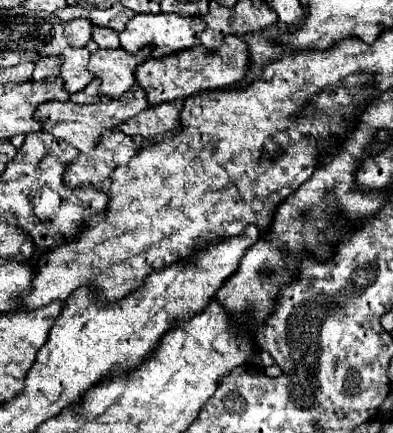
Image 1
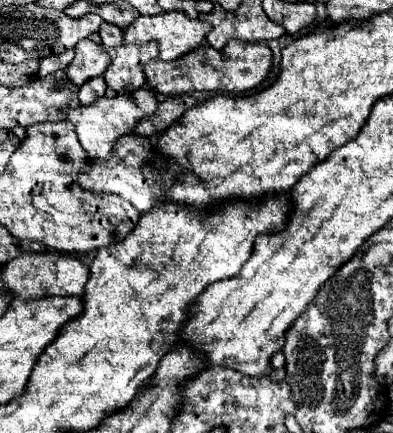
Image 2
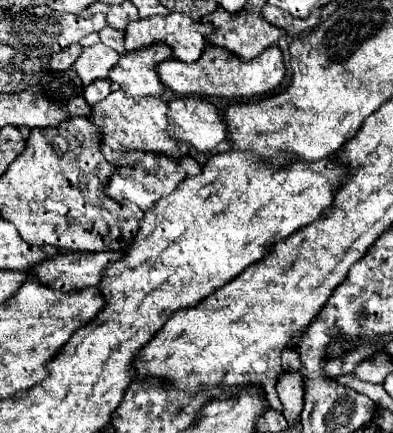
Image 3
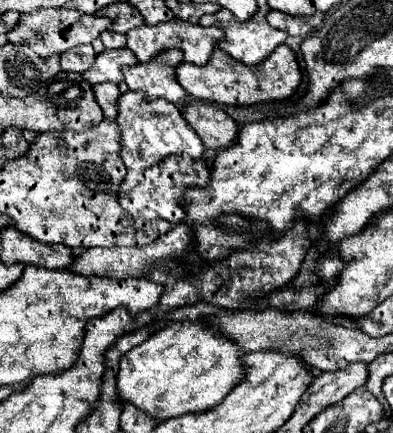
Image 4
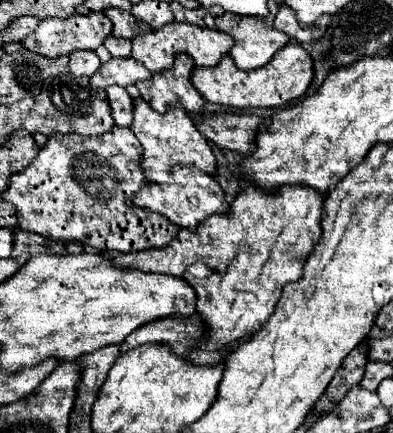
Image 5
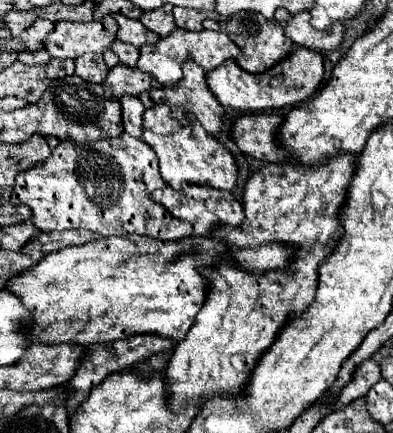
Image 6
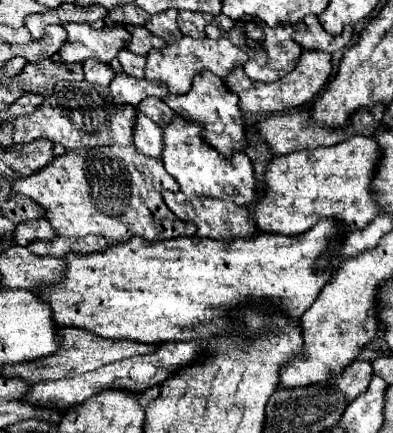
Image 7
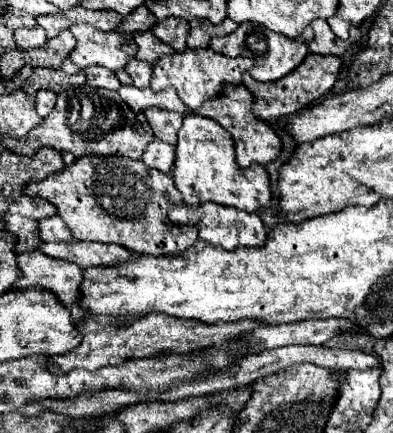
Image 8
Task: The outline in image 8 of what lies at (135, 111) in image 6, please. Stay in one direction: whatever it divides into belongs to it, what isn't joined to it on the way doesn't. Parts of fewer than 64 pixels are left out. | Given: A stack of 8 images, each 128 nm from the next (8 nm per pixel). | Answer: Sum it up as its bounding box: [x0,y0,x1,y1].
[142,140,176,174]

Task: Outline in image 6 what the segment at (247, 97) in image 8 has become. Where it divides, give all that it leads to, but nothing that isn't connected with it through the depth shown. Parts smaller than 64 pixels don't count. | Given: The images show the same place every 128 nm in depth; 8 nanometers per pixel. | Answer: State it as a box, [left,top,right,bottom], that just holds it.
[150,60,226,136]

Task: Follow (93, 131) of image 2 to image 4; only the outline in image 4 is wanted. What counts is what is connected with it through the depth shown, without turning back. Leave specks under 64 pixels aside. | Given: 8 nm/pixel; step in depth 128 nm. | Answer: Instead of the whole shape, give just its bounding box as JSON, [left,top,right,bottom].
[118,92,204,170]

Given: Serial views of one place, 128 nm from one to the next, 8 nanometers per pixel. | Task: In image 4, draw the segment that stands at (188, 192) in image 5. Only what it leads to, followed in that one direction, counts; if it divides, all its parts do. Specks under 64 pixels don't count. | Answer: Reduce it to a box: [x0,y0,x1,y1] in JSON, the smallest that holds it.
[118,155,210,224]

